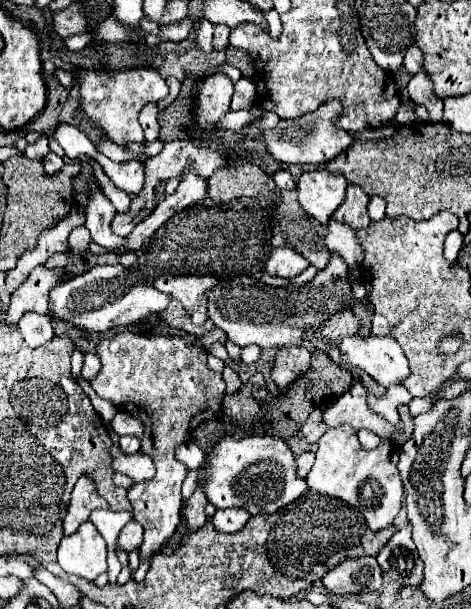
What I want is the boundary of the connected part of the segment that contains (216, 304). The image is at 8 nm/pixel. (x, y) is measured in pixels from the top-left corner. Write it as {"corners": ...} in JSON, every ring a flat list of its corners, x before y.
{"corners":[[332,252,330,264,302,286,274,288,252,276,236,276,232,280,220,280,220,284,208,292,208,318,214,326,222,328,238,346,258,344,260,348,278,348,286,344,304,344,310,330,326,326,328,318,352,310,354,304,352,284,346,276,346,262]]}

